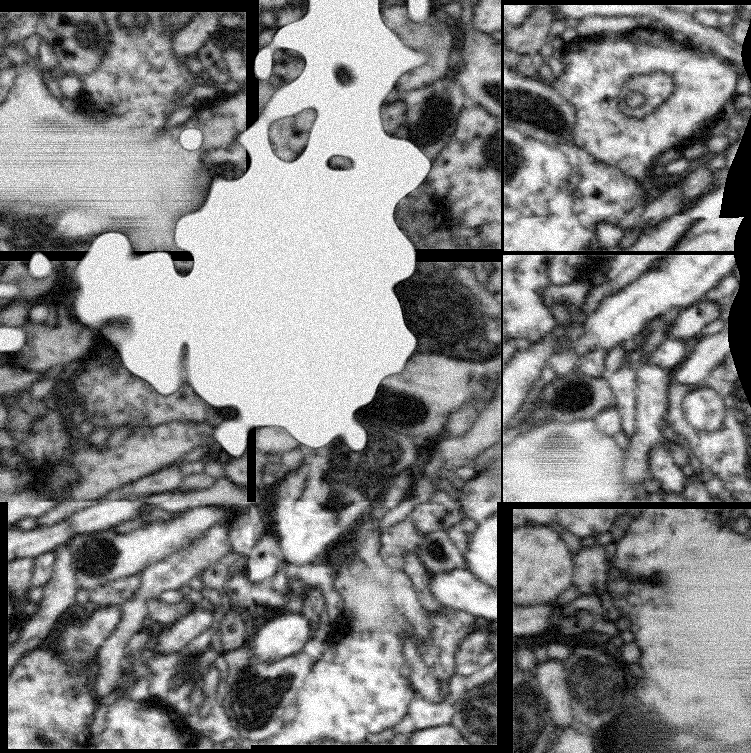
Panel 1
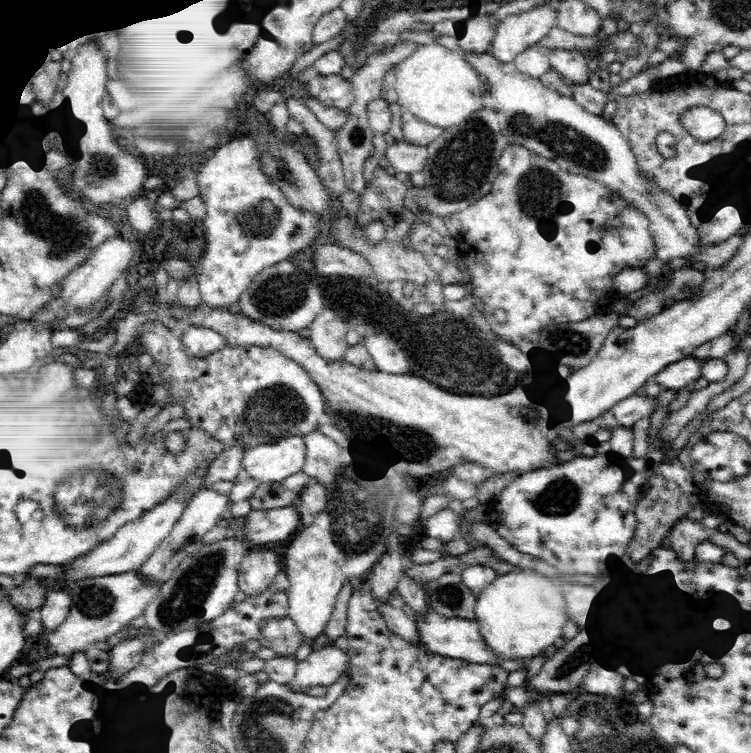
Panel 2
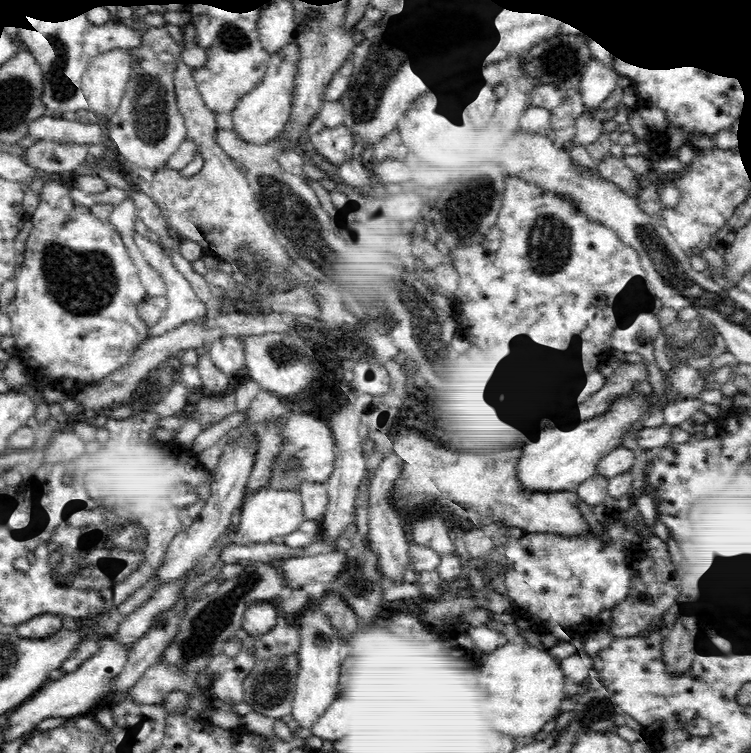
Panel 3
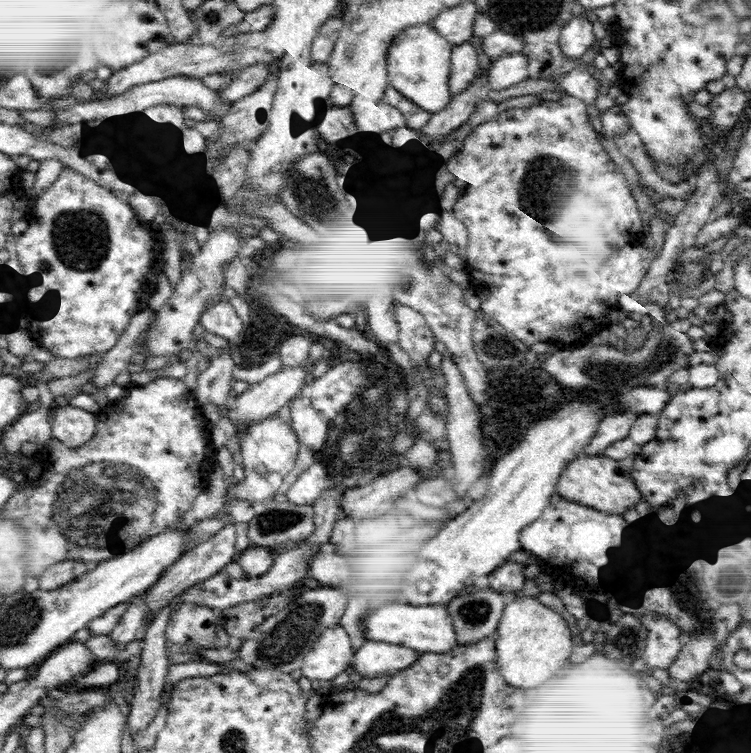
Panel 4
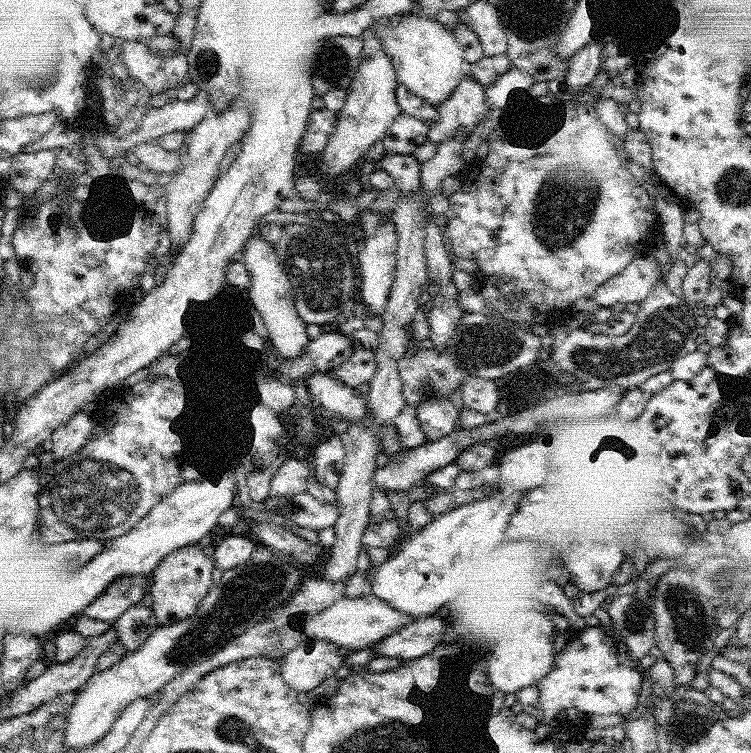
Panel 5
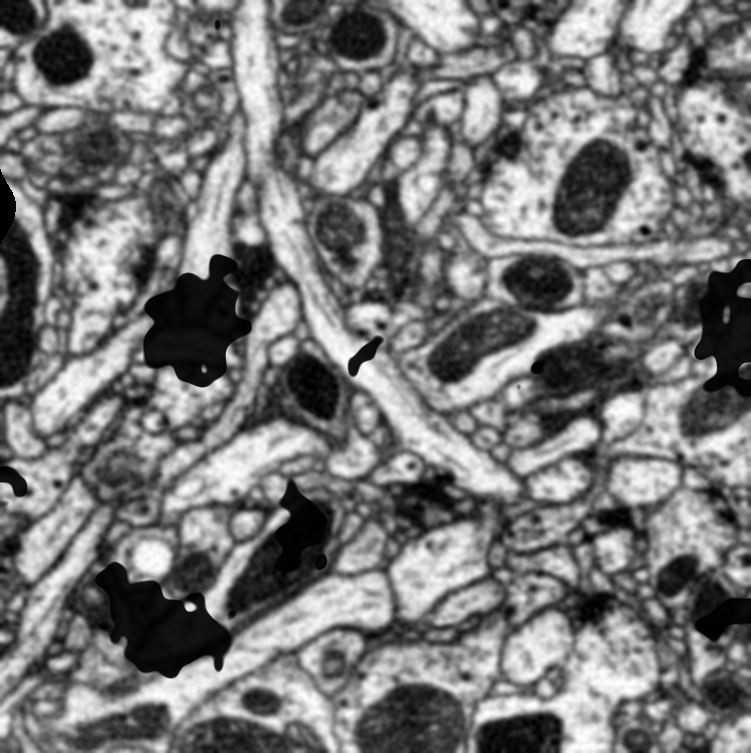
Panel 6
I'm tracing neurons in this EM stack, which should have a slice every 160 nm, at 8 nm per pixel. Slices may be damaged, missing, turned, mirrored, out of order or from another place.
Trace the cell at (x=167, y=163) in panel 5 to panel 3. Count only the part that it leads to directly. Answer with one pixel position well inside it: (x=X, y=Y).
(x=148, y=128)

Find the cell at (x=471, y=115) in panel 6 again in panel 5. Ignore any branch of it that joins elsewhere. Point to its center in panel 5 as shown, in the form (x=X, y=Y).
(x=466, y=108)

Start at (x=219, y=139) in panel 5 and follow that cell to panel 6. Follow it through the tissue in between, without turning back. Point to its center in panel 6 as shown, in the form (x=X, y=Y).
(x=208, y=247)

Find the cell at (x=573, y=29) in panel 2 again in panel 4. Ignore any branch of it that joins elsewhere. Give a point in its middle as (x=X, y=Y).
(x=580, y=34)

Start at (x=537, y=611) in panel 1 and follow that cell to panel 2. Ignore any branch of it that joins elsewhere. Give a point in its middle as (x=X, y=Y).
(x=455, y=638)

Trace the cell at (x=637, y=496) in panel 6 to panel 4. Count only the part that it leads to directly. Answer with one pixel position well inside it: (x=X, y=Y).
(x=593, y=480)

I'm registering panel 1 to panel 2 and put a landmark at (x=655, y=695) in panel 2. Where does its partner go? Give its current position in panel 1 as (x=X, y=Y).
(x=661, y=656)

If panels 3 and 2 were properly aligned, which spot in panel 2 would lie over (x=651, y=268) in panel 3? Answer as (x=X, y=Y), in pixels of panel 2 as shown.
(x=650, y=214)

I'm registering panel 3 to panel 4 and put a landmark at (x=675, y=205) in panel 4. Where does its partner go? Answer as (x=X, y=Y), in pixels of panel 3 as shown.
(x=688, y=269)

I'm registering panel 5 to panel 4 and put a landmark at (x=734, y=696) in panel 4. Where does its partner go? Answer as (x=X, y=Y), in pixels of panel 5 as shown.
(x=722, y=687)

